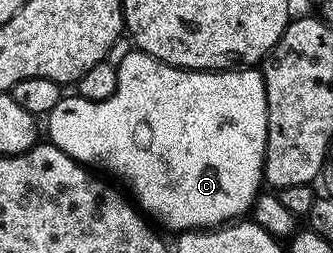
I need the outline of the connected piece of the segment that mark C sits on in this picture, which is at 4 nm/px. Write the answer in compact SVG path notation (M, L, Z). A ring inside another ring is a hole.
M134 52L125 54L120 61L117 61L119 70L117 91L109 99L90 101L78 95L60 96L57 107L53 107L53 111L46 114L45 117L45 133L46 136L47 133L51 136L48 137L50 144L56 145L58 149L65 151L65 155L81 162L82 165L94 167L96 170L108 169L113 176L120 177L127 184L128 190L126 189L126 192L133 198L134 204L156 226L164 225L167 229L175 229L174 231L198 231L226 225L242 218L250 210L251 204L259 196L261 186L264 184L263 161L267 158L267 110L264 108L265 83L262 72L255 67L228 69L226 71L176 69L174 65L166 65L164 61L159 61L145 52Z

